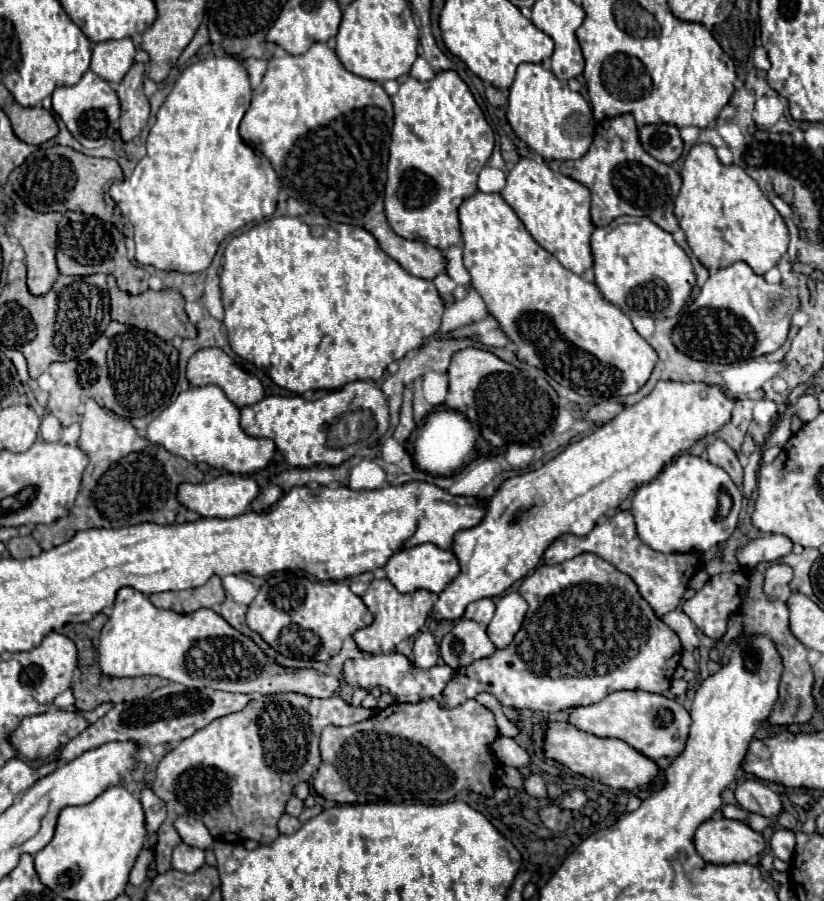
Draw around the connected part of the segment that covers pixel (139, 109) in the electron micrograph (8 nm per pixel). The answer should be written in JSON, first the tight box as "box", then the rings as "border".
{"box":[117,64,149,140],"border":[[[133,64],[131,70],[117,86],[117,96],[121,100],[121,138],[133,140],[149,120],[149,100],[143,94],[143,64]]]}

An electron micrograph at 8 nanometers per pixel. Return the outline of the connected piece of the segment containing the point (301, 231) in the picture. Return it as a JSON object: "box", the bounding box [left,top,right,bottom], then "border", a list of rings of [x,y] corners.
{"box":[221,214,443,394],"border":[[[323,214],[315,216],[281,216],[281,218],[269,218],[251,230],[235,236],[224,251],[224,261],[221,272],[221,294],[225,310],[223,326],[229,332],[229,344],[235,354],[241,358],[253,362],[257,368],[265,370],[271,380],[295,394],[305,394],[307,390],[337,390],[353,380],[379,380],[387,366],[393,360],[401,360],[409,350],[421,348],[429,336],[433,336],[441,326],[443,316],[443,300],[435,288],[433,282],[411,276],[405,272],[387,252],[381,250],[373,234],[369,234],[365,228],[351,226],[351,224],[337,224],[327,220]]]}

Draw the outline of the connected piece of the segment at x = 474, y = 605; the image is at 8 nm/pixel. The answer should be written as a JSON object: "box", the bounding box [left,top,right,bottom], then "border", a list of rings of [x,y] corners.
{"box":[465,598,495,626],"border":[[[483,598],[483,600],[477,600],[477,602],[471,602],[465,610],[465,616],[467,620],[475,620],[483,626],[487,626],[493,618],[493,612],[495,612],[495,604],[491,598]]]}

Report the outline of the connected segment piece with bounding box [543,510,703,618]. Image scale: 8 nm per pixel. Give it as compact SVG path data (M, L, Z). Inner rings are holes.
M619 510L615 516L607 518L605 522L597 524L587 536L575 536L575 534L563 534L559 536L547 550L545 550L545 564L559 564L565 560L571 560L583 552L599 554L603 560L613 564L617 570L631 576L631 580L637 584L641 596L651 604L655 614L661 618L663 614L675 610L681 604L683 592L687 588L689 578L693 576L695 568L701 568L703 558L701 554L663 554L655 552L649 546L645 546L637 532L631 512Z

